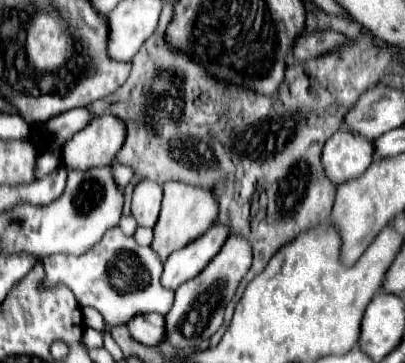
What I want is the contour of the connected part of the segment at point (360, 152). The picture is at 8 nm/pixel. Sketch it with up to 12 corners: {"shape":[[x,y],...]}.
{"shape":[[351,129],[323,149],[335,185],[359,177],[373,161],[375,141]]}

